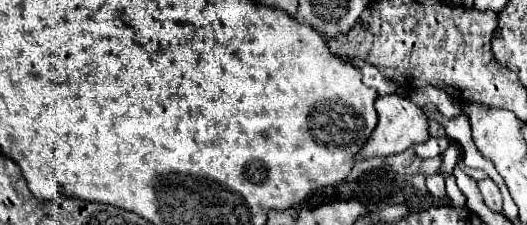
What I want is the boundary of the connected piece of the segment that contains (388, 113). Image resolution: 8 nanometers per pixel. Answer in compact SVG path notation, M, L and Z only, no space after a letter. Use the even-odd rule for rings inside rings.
M402 95L378 97L376 111L378 111L378 127L374 129L374 135L368 139L366 147L362 147L362 151L358 153L358 159L396 155L396 153L402 153L404 149L408 149L412 143L424 143L430 137L428 115L424 113L424 109L420 105L412 103L408 97L402 97Z

